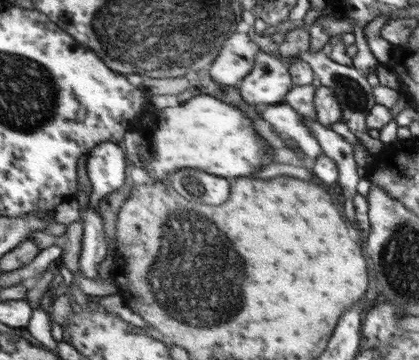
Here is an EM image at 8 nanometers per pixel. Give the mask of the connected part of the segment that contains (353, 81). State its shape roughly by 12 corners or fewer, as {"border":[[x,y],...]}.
{"border":[[326,51],[296,54],[320,86],[327,86],[347,125],[368,153],[382,143],[368,135],[372,87],[353,66],[344,69]]}

